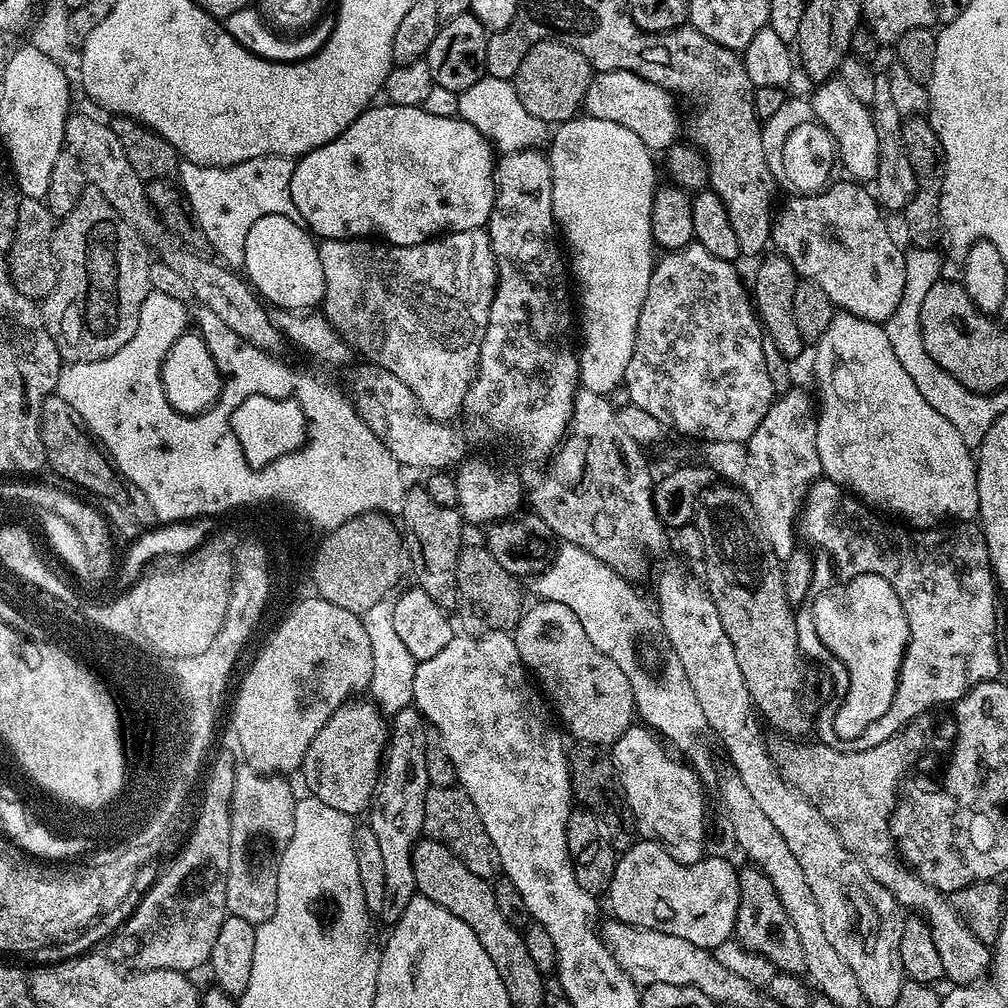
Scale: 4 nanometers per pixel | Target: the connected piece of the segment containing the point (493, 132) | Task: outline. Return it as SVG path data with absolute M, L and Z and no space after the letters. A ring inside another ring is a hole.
M487 74L478 82L474 82L474 86L459 93L457 110L460 119L470 122L478 129L500 154L520 152L523 148L536 148L543 140L545 143L550 132L549 125L534 118L534 114L530 114L530 110L522 106L522 98L518 98L516 85L512 80L494 78Z

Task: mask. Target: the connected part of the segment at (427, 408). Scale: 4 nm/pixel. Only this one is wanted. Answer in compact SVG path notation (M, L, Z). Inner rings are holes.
M475 228L469 232L450 232L423 244L401 248L368 238L320 240L318 245L327 272L323 315L332 326L348 333L369 356L380 360L382 368L390 370L394 378L402 378L427 416L455 421L455 416L461 415L464 399L476 376L490 302L496 293L496 259L487 231Z

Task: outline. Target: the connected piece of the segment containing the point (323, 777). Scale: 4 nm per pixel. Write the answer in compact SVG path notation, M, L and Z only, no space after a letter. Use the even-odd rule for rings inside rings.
M353 698L334 712L331 718L314 734L314 742L310 742L310 750L306 750L306 758L302 765L304 784L309 793L326 802L326 806L334 806L334 810L342 810L342 814L356 818L359 812L367 813L372 807L372 799L376 796L376 787L380 784L380 774L384 762L384 753L388 746L389 721L385 713L371 699Z

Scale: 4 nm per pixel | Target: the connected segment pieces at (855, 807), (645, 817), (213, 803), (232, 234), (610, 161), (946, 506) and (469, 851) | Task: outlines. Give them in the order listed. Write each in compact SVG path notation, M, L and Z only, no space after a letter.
M905 726L900 729L899 732L895 732L886 742L878 742L878 746L870 746L866 750L858 750L857 752L840 752L836 748L832 748L830 745L823 742L815 742L816 744L804 744L808 742L797 742L792 738L780 738L777 744L771 745L770 751L772 753L772 760L776 764L776 769L782 774L782 778L792 788L797 788L803 796L805 796L812 805L818 810L818 814L822 814L822 818L826 818L830 822L830 826L834 826L834 830L838 834L838 838L842 838L842 846L846 846L846 850L850 850L850 854L854 854L862 862L862 866L866 866L866 870L870 874L870 878L874 878L874 882L878 882L886 890L890 890L890 894L895 900L900 903L900 907L905 910L911 910L913 913L919 914L924 923L932 932L934 938L934 946L938 946L938 958L942 958L942 970L945 977L951 981L953 985L959 986L961 984L975 984L976 981L983 981L988 975L992 967L992 953L989 945L983 944L978 937L970 930L970 926L966 926L966 922L962 922L962 918L954 910L951 899L945 893L938 891L934 886L930 886L917 872L912 871L911 868L905 866L902 863L901 857L894 854L894 841L892 839L892 811L896 808L896 801L902 792L902 781L909 775L908 767L915 762L920 756L920 751L924 748L924 736L916 729L916 726Z
M633 726L631 728L627 728L624 733L620 735L619 738L617 738L616 743L611 745L610 759L613 765L618 766L618 780L620 776L621 784L619 784L619 787L622 789L622 792L622 787L624 787L624 792L626 795L628 795L629 805L627 804L627 807L630 809L635 823L637 825L645 824L645 826L648 827L650 831L652 831L649 833L651 833L651 835L655 837L656 840L663 844L665 850L667 850L669 854L677 859L678 862L684 864L697 863L699 860L704 859L706 855L706 839L704 840L704 793L706 793L706 788L701 784L695 769L692 768L692 765L680 758L677 758L678 760L675 760L675 758L672 757L666 749L664 749L664 746L666 747L665 741L661 739L661 737L657 735L657 733L654 732L651 728L647 726Z
M227 751L223 758L217 756L217 760L212 786L202 792L195 823L179 849L181 852L177 854L176 861L161 874L160 881L144 897L139 897L135 911L107 941L106 955L115 964L137 972L174 968L177 972L192 974L195 968L203 964L205 967L211 961L218 930L222 930L222 922L229 915L226 906L226 878L230 866L230 810L238 767L231 751Z
M263 156L262 158L250 158L241 164L215 168L214 166L202 166L190 160L184 160L178 169L178 184L182 189L183 199L188 200L200 228L208 232L208 240L218 251L234 252L240 254L246 246L246 236L250 226L257 222L263 215L285 215L286 218L299 221L300 215L290 198L290 174L293 161L287 156Z
M577 115L559 125L551 133L550 144L551 140L552 152L549 151L547 157L552 167L552 215L566 241L575 291L576 288L580 291L578 324L584 327L584 341L578 344L579 387L608 396L624 383L626 365L630 363L630 354L634 354L638 314L642 314L642 302L646 302L646 290L650 290L654 267L650 214L652 195L658 187L658 164L652 161L653 153L634 130L626 130L626 126L618 126L618 122L606 122L606 118Z
M837 311L833 315L830 326L826 326L826 334L822 334L820 340L815 341L816 348L816 384L820 387L820 400L818 396L818 415L816 417L816 429L818 430L818 458L820 459L821 473L827 479L833 480L841 488L846 488L855 493L859 499L873 509L884 514L894 512L914 526L934 526L944 517L949 520L960 522L970 522L980 515L980 503L978 502L978 482L976 481L976 456L973 449L962 442L962 434L950 426L950 422L922 394L918 394L918 386L914 386L914 381L910 379L910 374L906 374L906 369L898 363L898 357L894 354L893 347L890 346L890 338L886 338L886 330L883 323L876 323L866 318L855 316L847 311Z
M429 787L424 807L423 835L427 839L442 842L442 846L446 846L458 858L462 858L462 862L466 862L466 866L484 880L491 881L501 875L498 846L490 842L490 834L486 834L486 826L482 826L482 818L463 788Z

